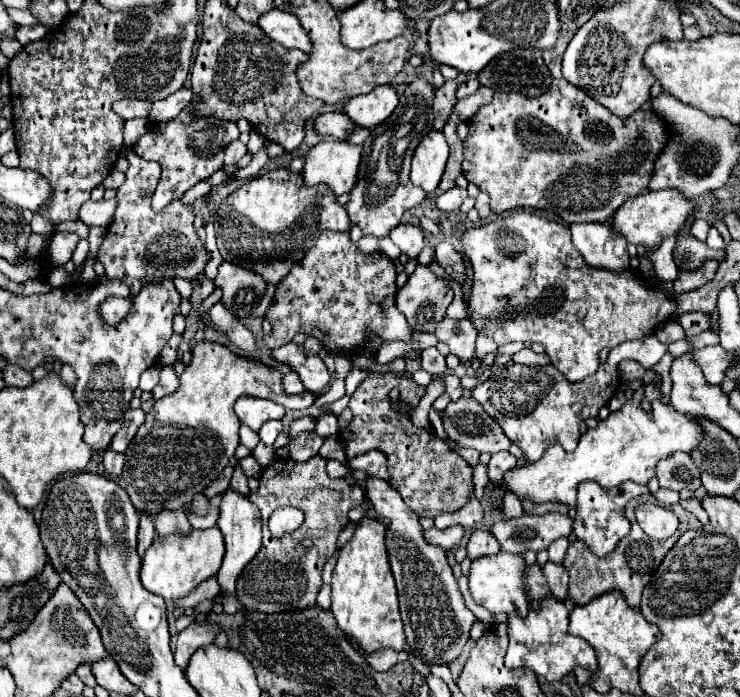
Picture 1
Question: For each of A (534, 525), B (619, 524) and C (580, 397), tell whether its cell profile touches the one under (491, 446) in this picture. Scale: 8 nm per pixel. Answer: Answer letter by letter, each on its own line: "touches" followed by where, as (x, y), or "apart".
A: apart
B: apart
C: touches (494, 419)

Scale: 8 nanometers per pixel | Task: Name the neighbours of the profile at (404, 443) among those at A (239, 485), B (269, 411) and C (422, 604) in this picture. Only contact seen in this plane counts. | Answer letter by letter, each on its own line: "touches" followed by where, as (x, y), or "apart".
A: apart
B: apart
C: touches (402, 499)

